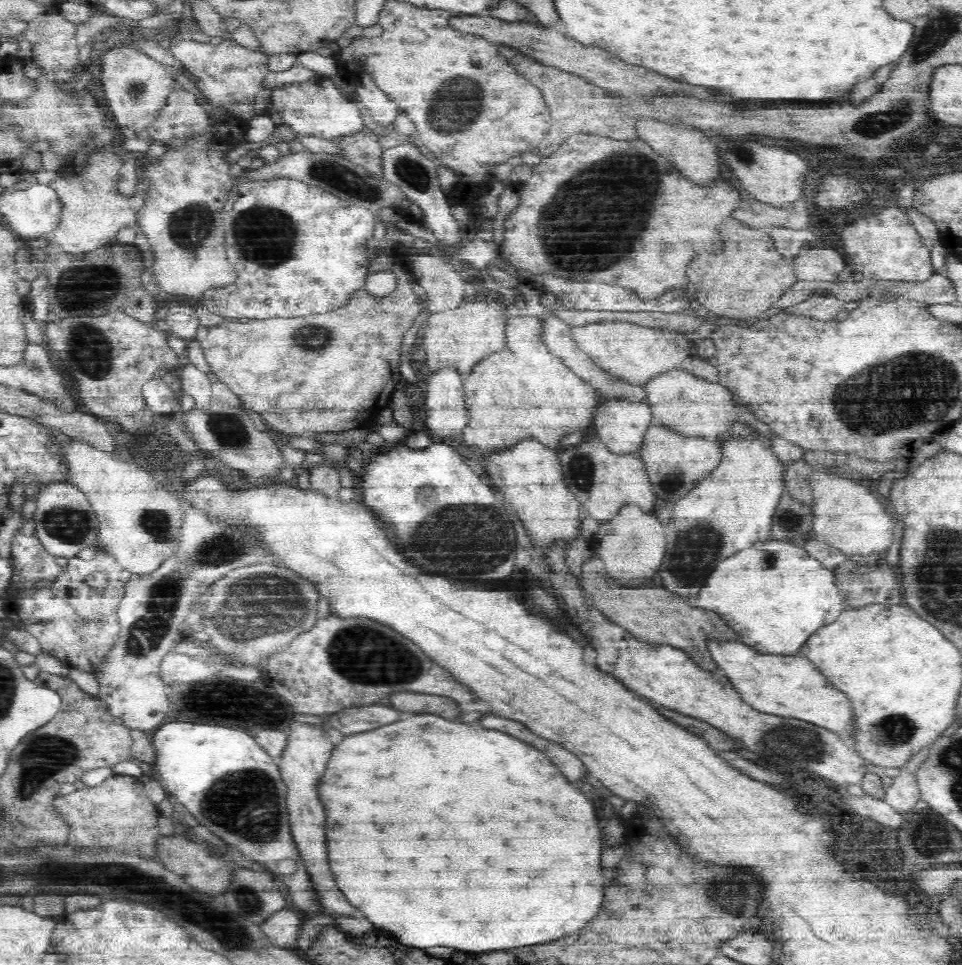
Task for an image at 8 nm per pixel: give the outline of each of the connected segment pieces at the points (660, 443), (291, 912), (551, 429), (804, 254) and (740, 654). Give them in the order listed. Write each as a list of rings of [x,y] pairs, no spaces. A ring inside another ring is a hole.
[[[648,425],[648,428],[644,430],[642,442],[638,446],[638,455],[644,462],[649,481],[652,483],[651,487],[655,498],[662,498],[662,500],[675,503],[679,498],[683,497],[682,494],[690,492],[698,481],[704,480],[708,474],[712,473],[712,470],[716,468],[717,464],[721,462],[721,446],[718,446],[718,444],[720,444],[718,440],[704,437],[684,438],[684,435],[678,434],[676,431],[670,430],[662,425]]]
[[[285,907],[272,912],[266,920],[258,925],[264,936],[273,946],[286,949],[295,949],[302,920],[296,914],[295,909]]]
[[[544,315],[543,319],[510,316],[507,324],[504,348],[486,355],[466,376],[464,391],[470,420],[461,436],[470,446],[490,450],[492,446],[508,446],[524,434],[536,434],[540,442],[554,448],[564,434],[584,430],[592,423],[599,393],[551,350]]]
[[[806,246],[791,264],[798,281],[836,281],[839,272],[848,267],[845,255],[839,247]]]
[[[707,637],[705,643],[710,656],[724,671],[744,702],[756,710],[826,726],[843,738],[848,735],[848,698],[844,698],[844,693],[834,687],[808,657],[798,653],[764,653],[736,640],[718,641]]]

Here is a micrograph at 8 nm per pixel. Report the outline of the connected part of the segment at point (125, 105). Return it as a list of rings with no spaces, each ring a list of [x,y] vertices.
[[[122,43],[115,48],[107,48],[100,55],[101,79],[106,102],[114,114],[115,124],[129,127],[132,131],[142,131],[154,120],[156,110],[164,104],[171,92],[173,74],[169,69],[152,59],[148,54],[131,44]]]

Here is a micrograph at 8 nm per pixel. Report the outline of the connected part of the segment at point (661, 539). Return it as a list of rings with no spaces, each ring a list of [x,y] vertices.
[[[626,504],[618,510],[614,518],[607,521],[600,521],[599,528],[592,542],[593,551],[605,562],[607,573],[611,578],[616,579],[623,586],[644,586],[643,579],[648,579],[658,570],[666,554],[666,528],[660,526],[658,519],[651,513],[640,510],[636,504]]]

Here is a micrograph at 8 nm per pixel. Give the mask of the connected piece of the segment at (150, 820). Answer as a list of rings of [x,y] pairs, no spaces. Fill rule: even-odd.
[[[113,774],[98,786],[83,785],[69,794],[56,794],[50,802],[50,810],[69,827],[70,842],[77,846],[116,846],[119,850],[134,851],[135,854],[155,859],[154,843],[161,833],[157,824],[160,812],[144,792],[144,785],[138,777]]]

